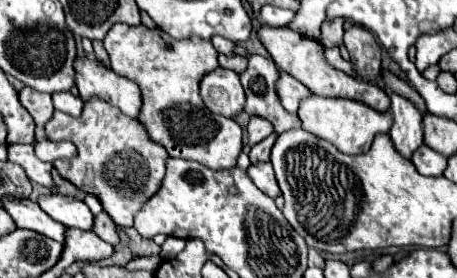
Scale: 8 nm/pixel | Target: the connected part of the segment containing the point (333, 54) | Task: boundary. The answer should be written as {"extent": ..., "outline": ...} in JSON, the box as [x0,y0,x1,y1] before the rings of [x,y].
{"extent":[321,45,355,75],"outline":[[[321,45],[321,51],[323,51],[323,55],[325,55],[325,59],[327,59],[329,65],[333,65],[335,69],[345,71],[347,75],[355,75],[351,63],[345,61],[345,59],[339,55],[339,47],[325,47],[325,45]]]}

